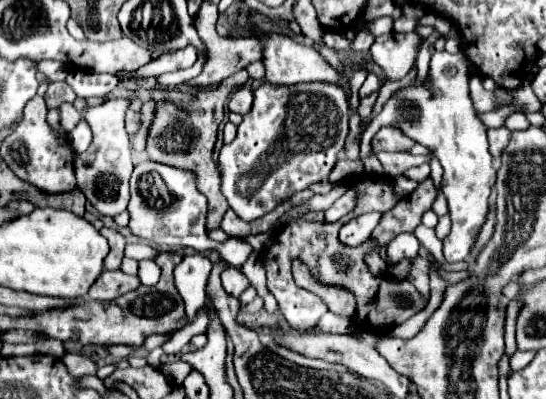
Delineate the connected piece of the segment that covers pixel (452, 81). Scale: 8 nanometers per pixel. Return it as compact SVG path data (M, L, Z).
M436 51L430 61L428 79L424 83L412 83L408 87L398 89L382 109L382 117L374 117L366 127L360 141L360 157L366 165L366 173L378 173L378 161L372 155L370 141L380 127L396 127L412 141L430 149L432 155L438 157L444 175L442 175L442 191L448 201L452 231L444 239L444 259L448 263L464 261L474 245L476 233L486 221L488 213L488 197L492 185L496 183L496 171L492 167L492 155L488 151L486 131L488 127L480 121L474 103L468 91L468 63L464 53L446 53Z

